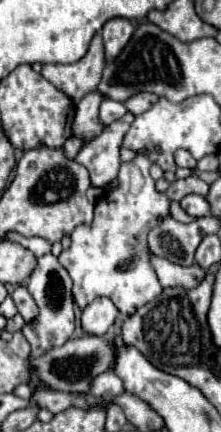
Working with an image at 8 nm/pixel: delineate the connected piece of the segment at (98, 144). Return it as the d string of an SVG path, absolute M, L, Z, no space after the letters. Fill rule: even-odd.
M127 112L121 120L107 126L97 138L89 140L77 154L77 162L81 162L89 170L93 186L103 188L105 184L115 180L121 166L119 146L134 119L135 116Z

